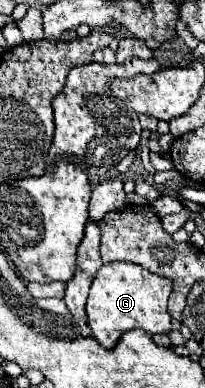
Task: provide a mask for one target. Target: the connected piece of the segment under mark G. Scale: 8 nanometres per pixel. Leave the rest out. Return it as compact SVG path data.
M132 262L104 264L92 282L88 304L86 304L92 336L104 348L110 350L118 344L124 332L134 328L142 328L150 334L168 334L170 314L166 310L166 304L168 304L170 292L172 292L172 280L152 274L142 266L136 266Z

